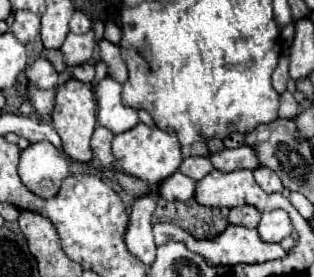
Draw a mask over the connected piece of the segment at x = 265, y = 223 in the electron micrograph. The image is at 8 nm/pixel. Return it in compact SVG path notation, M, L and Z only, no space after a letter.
M287 211L263 213L261 223L257 225L257 233L265 243L279 243L281 239L289 237L291 231L293 231L293 225Z

